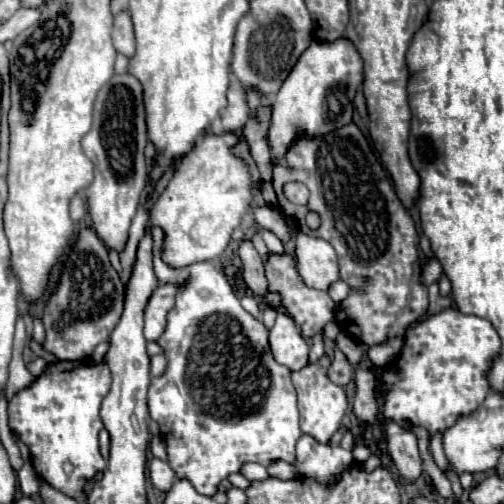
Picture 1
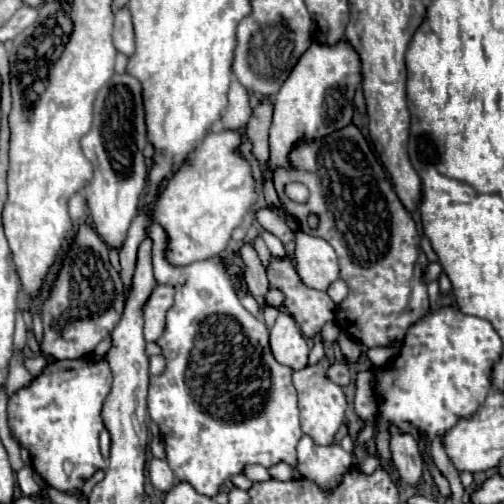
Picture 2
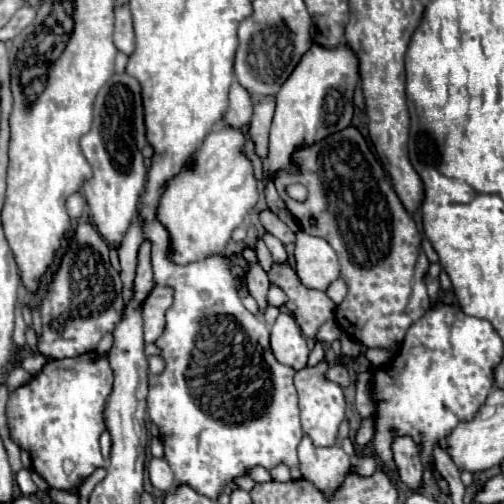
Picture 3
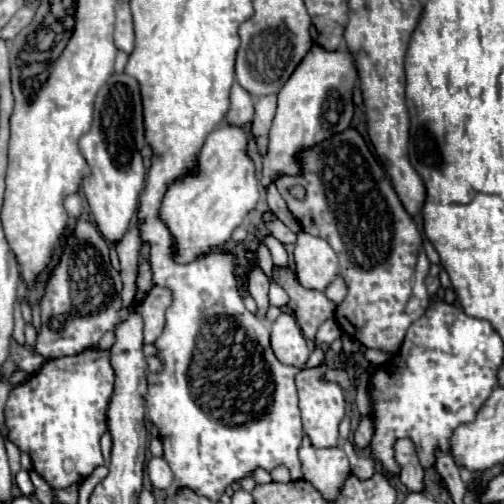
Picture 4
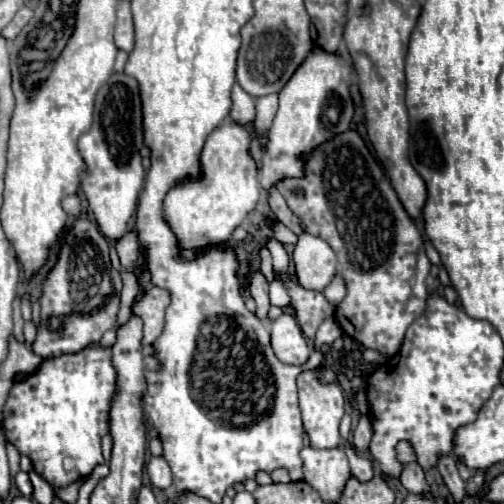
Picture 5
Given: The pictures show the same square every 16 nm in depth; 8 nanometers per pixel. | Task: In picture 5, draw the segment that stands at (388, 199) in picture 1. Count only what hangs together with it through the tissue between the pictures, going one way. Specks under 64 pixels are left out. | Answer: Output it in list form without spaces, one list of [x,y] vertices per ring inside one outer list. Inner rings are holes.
[[[348,130],[320,144],[320,148],[316,148],[316,152],[308,156],[306,178],[282,180],[278,184],[278,190],[286,198],[292,212],[306,222],[308,234],[326,240],[338,256],[342,276],[348,288],[346,298],[336,306],[334,314],[342,330],[356,342],[360,342],[364,348],[372,348],[388,358],[394,356],[400,350],[404,332],[410,324],[410,318],[404,316],[402,310],[410,296],[410,280],[414,276],[416,250],[422,246],[422,236],[416,230],[412,218],[402,208],[390,180],[386,178],[384,170],[366,148],[364,140],[356,132]]]

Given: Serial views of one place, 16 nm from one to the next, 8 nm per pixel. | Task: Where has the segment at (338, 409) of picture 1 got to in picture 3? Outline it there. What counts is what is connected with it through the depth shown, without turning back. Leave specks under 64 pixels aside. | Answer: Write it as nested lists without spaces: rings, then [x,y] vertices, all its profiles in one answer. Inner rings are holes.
[[[320,362],[314,368],[302,368],[294,376],[294,384],[298,390],[298,400],[300,400],[300,418],[302,418],[302,430],[308,434],[314,442],[314,446],[336,446],[338,442],[338,426],[344,418],[346,412],[346,400],[344,392],[338,384],[330,382],[324,378],[328,370],[326,362]]]

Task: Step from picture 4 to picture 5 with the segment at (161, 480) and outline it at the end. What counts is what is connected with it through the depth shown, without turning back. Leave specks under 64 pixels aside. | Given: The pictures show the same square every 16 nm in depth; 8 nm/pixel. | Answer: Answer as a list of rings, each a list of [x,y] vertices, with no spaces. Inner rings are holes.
[[[152,456],[150,462],[146,464],[146,472],[148,472],[152,486],[162,488],[162,490],[172,486],[172,472],[170,472],[168,462],[162,456]]]

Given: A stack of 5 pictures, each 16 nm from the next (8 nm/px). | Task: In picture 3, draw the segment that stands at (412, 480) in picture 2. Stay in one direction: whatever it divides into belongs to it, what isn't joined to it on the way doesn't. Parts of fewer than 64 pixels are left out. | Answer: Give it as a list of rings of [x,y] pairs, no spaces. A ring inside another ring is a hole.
[[[396,438],[392,444],[392,450],[394,450],[394,460],[398,464],[400,480],[410,490],[420,490],[422,488],[422,464],[418,458],[418,452],[414,448],[410,450],[410,438]]]

